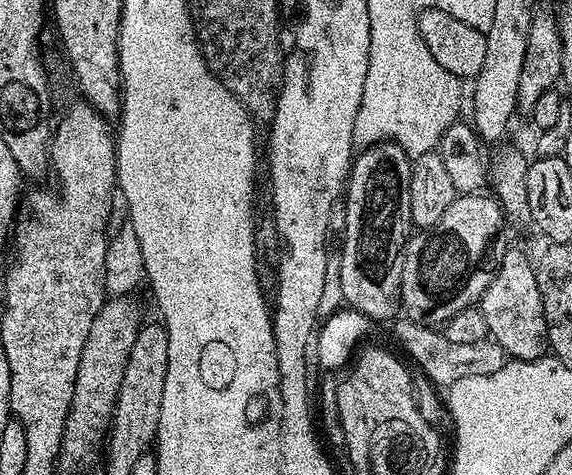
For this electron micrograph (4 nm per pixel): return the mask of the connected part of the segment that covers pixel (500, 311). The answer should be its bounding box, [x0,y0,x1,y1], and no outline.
[480,248,550,361]

